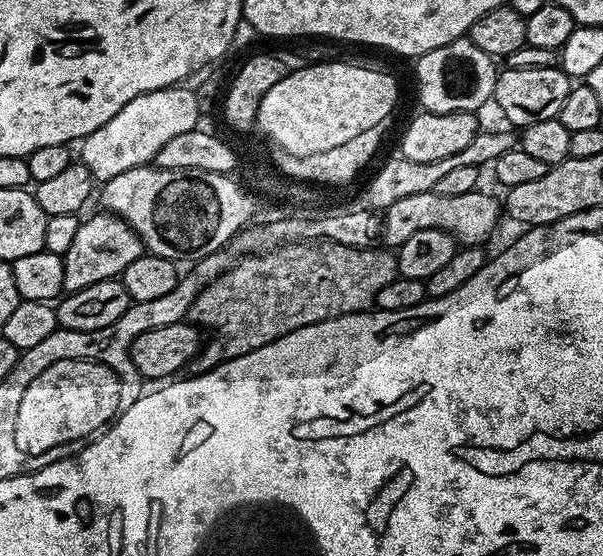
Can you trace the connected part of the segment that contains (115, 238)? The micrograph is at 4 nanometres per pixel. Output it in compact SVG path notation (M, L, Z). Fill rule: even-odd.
M112 214L100 215L81 220L79 230L75 233L75 242L71 242L71 250L64 254L63 282L66 293L78 292L87 286L95 286L95 282L120 277L121 272L143 254L142 242L126 220L120 220Z

